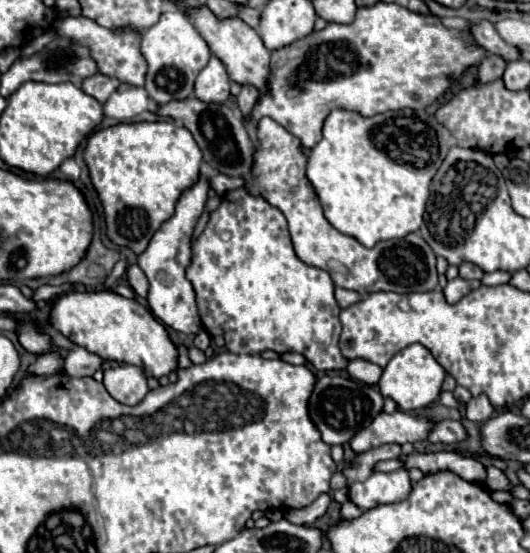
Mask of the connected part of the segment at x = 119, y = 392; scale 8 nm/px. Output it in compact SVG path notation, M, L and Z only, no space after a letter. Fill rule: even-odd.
M118 364L104 370L104 386L108 394L122 404L138 404L148 394L146 376L140 368Z

